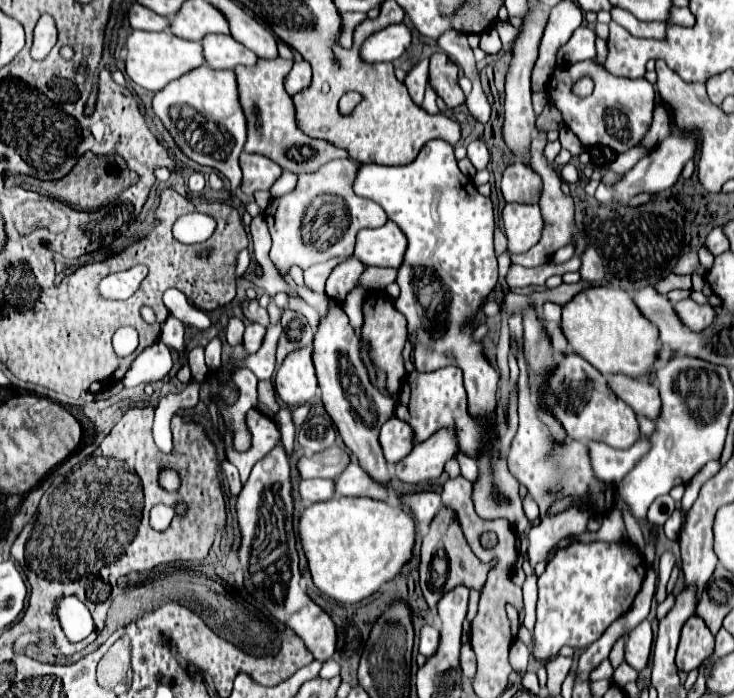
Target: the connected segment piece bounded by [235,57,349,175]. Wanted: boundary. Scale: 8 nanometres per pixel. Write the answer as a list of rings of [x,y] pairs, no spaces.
[[[277,57],[275,61],[259,59],[259,65],[239,67],[235,69],[235,73],[239,81],[239,99],[247,117],[245,151],[265,155],[275,163],[279,163],[283,169],[299,175],[299,173],[313,173],[333,159],[349,157],[349,153],[345,149],[335,147],[329,141],[307,137],[301,129],[297,129],[293,115],[293,101],[291,95],[285,91],[285,77],[289,75],[291,67],[293,61]]]

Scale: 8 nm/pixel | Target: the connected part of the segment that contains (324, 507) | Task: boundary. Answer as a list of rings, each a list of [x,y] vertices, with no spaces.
[[[335,497],[331,501],[315,503],[301,513],[299,533],[309,561],[309,571],[313,575],[313,583],[319,591],[339,603],[357,603],[373,595],[383,583],[395,579],[401,569],[411,561],[415,545],[413,517],[399,505],[389,505],[371,497]]]

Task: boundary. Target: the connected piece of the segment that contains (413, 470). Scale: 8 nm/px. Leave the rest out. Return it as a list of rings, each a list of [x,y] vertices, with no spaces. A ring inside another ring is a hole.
[[[455,425],[439,429],[427,441],[417,443],[413,453],[395,465],[395,475],[405,483],[435,481],[443,473],[443,465],[457,451]]]

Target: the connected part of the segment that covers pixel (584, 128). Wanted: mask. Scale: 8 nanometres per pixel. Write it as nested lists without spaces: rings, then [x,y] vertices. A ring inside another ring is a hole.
[[[591,59],[571,65],[557,65],[551,75],[547,91],[549,91],[549,101],[561,113],[563,123],[581,139],[585,147],[605,145],[621,153],[635,147],[651,125],[655,107],[655,87],[645,77],[639,79],[617,77],[609,73],[601,63]],[[581,75],[591,75],[591,79],[595,81],[595,91],[585,99],[575,97],[571,93],[571,85]]]

